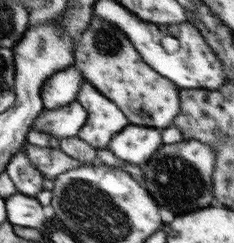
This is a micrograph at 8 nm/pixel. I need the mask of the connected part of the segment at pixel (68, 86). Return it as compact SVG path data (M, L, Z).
M74 66L54 74L41 91L45 109L55 111L77 101L84 84L84 76Z

